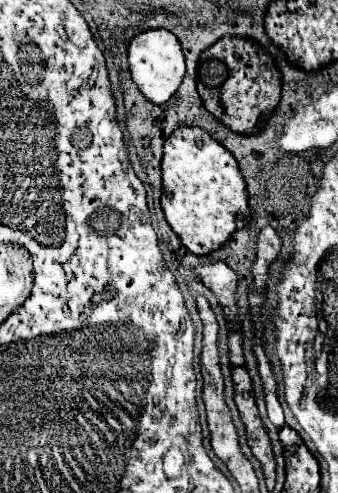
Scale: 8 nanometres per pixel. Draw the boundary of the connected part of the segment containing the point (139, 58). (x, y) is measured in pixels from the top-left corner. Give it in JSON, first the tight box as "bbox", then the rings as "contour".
{"bbox":[128,29,186,105],"contour":[[[150,29],[150,31],[144,31],[144,33],[136,35],[134,39],[130,39],[128,65],[130,65],[132,81],[136,83],[140,93],[156,105],[166,103],[176,93],[176,89],[180,87],[182,77],[186,73],[182,47],[180,47],[176,35],[166,29]]]}

